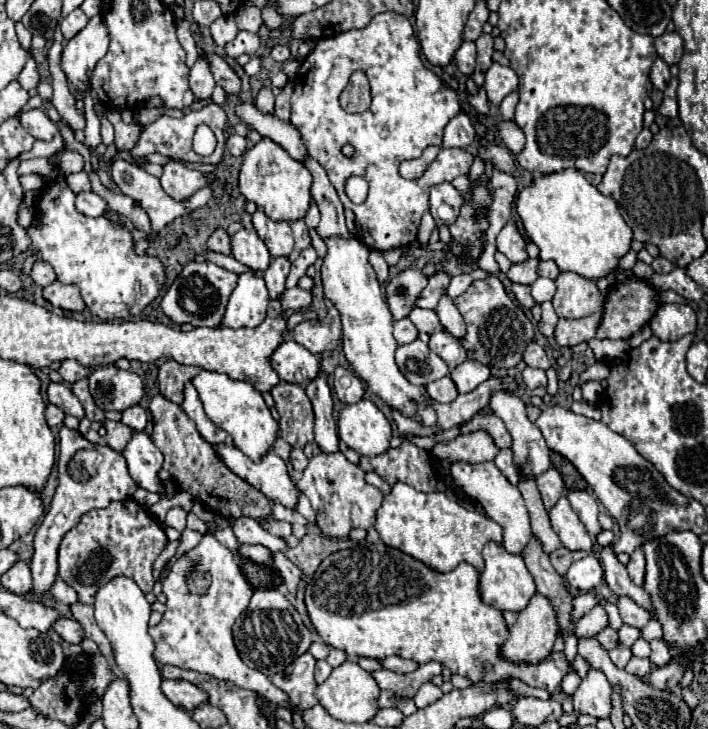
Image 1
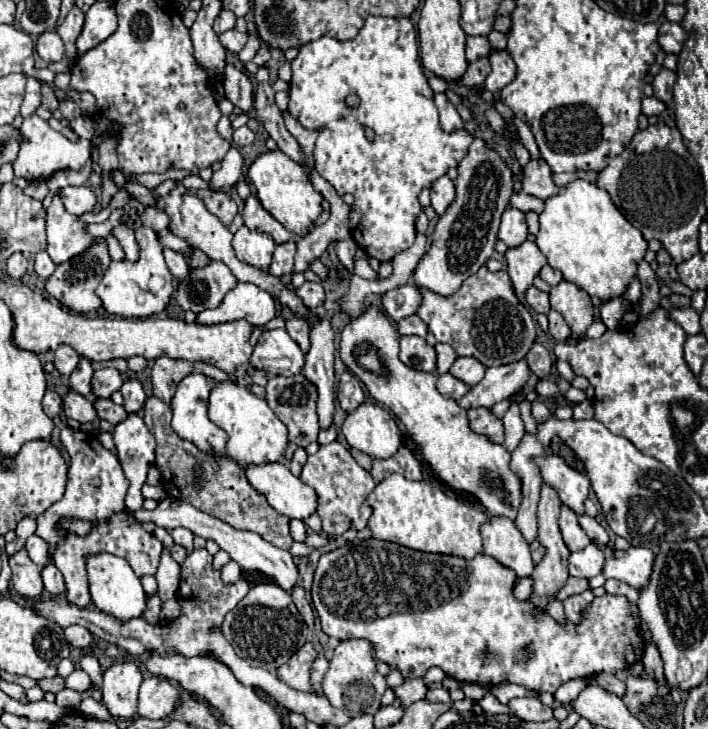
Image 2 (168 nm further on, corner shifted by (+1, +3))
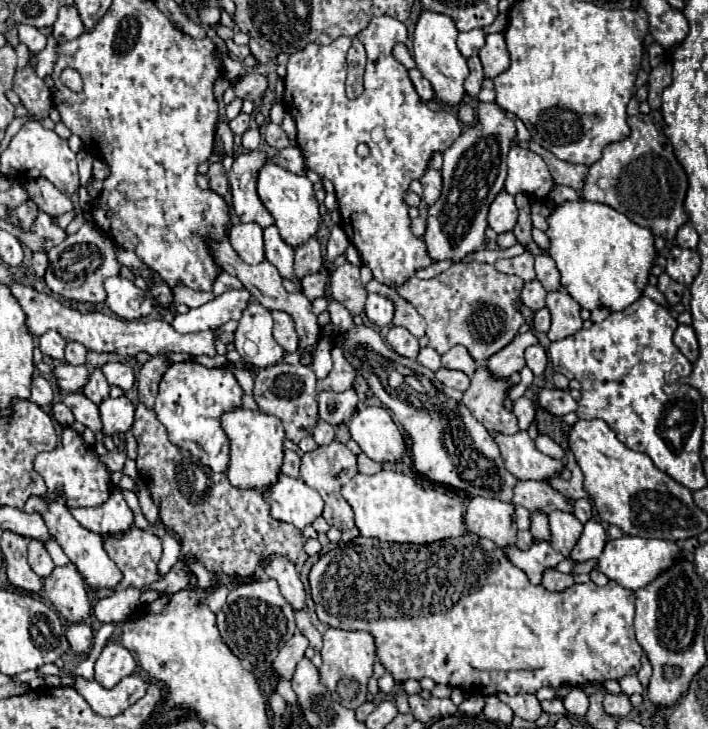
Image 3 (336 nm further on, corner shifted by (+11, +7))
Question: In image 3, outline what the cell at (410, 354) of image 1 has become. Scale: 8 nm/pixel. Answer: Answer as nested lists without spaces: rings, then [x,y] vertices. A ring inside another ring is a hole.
[[[391,326],[387,332],[387,344],[405,358],[415,358],[419,354],[419,342],[417,338],[403,326]]]

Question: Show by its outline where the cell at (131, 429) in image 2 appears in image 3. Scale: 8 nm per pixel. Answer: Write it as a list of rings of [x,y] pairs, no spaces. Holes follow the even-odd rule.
[[[119,396],[119,398],[105,398],[101,400],[101,420],[103,420],[103,432],[105,434],[121,434],[127,432],[133,424],[133,414],[135,408],[129,398]]]

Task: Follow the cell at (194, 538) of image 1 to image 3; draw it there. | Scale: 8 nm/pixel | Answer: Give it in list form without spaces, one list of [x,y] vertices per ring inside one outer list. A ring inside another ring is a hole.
[[[135,524],[129,526],[129,530],[125,530],[121,536],[113,536],[113,534],[105,534],[103,536],[103,544],[107,544],[107,554],[109,558],[117,564],[117,568],[123,572],[123,580],[113,588],[101,588],[97,590],[97,596],[99,598],[107,598],[111,596],[113,592],[117,590],[125,590],[125,588],[145,588],[153,582],[157,582],[161,578],[159,570],[157,570],[157,564],[159,564],[159,558],[161,558],[161,540],[157,536],[151,536],[147,534],[145,530],[137,528]]]

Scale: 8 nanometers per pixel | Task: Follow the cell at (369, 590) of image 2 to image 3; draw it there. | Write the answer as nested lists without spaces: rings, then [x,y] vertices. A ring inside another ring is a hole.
[[[465,532],[459,538],[447,538],[447,540],[439,540],[433,544],[395,544],[395,542],[381,542],[375,538],[357,536],[355,540],[351,540],[351,546],[343,544],[343,546],[329,550],[327,554],[323,554],[311,568],[309,584],[311,584],[311,596],[315,602],[319,620],[333,628],[365,630],[365,632],[373,634],[373,638],[377,642],[377,658],[393,674],[397,684],[403,684],[409,678],[421,680],[427,676],[427,678],[435,680],[437,684],[449,684],[453,688],[461,688],[467,694],[475,694],[475,696],[491,696],[491,694],[499,694],[499,692],[515,696],[515,694],[523,694],[523,692],[535,694],[543,686],[559,688],[559,686],[567,684],[567,686],[579,688],[579,686],[585,686],[585,682],[601,682],[603,684],[607,680],[621,680],[627,674],[637,674],[641,668],[643,648],[637,644],[635,630],[633,630],[633,618],[635,618],[635,592],[633,590],[625,590],[617,582],[609,580],[605,586],[595,586],[593,582],[585,582],[585,584],[573,584],[573,586],[569,586],[569,590],[549,592],[541,584],[539,586],[531,584],[527,574],[523,570],[519,570],[515,564],[511,564],[499,546],[495,546],[487,538],[479,538],[477,534]],[[405,596],[409,596],[417,604],[415,606],[417,616],[405,616],[405,612],[403,612]]]

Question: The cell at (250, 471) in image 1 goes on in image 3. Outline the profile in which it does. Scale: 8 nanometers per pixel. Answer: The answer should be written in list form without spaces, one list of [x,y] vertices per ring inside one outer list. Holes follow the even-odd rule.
[[[281,474],[267,492],[267,502],[273,518],[297,528],[313,524],[323,512],[323,498],[303,480],[289,478],[285,474]]]

